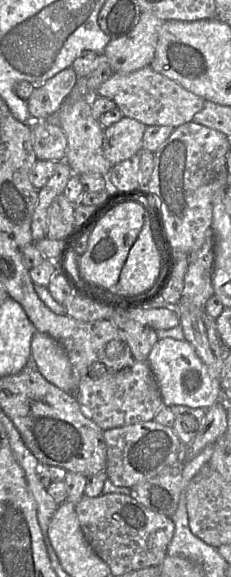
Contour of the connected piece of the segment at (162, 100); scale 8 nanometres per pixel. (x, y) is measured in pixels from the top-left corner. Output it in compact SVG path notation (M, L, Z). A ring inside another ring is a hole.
M146 66L132 73L113 73L97 90L95 96L102 96L113 100L117 108L122 111L124 116L138 120L146 126L172 126L177 128L188 122L192 122L196 113L202 110L206 102L200 96L183 88L178 82L154 71L151 66Z

